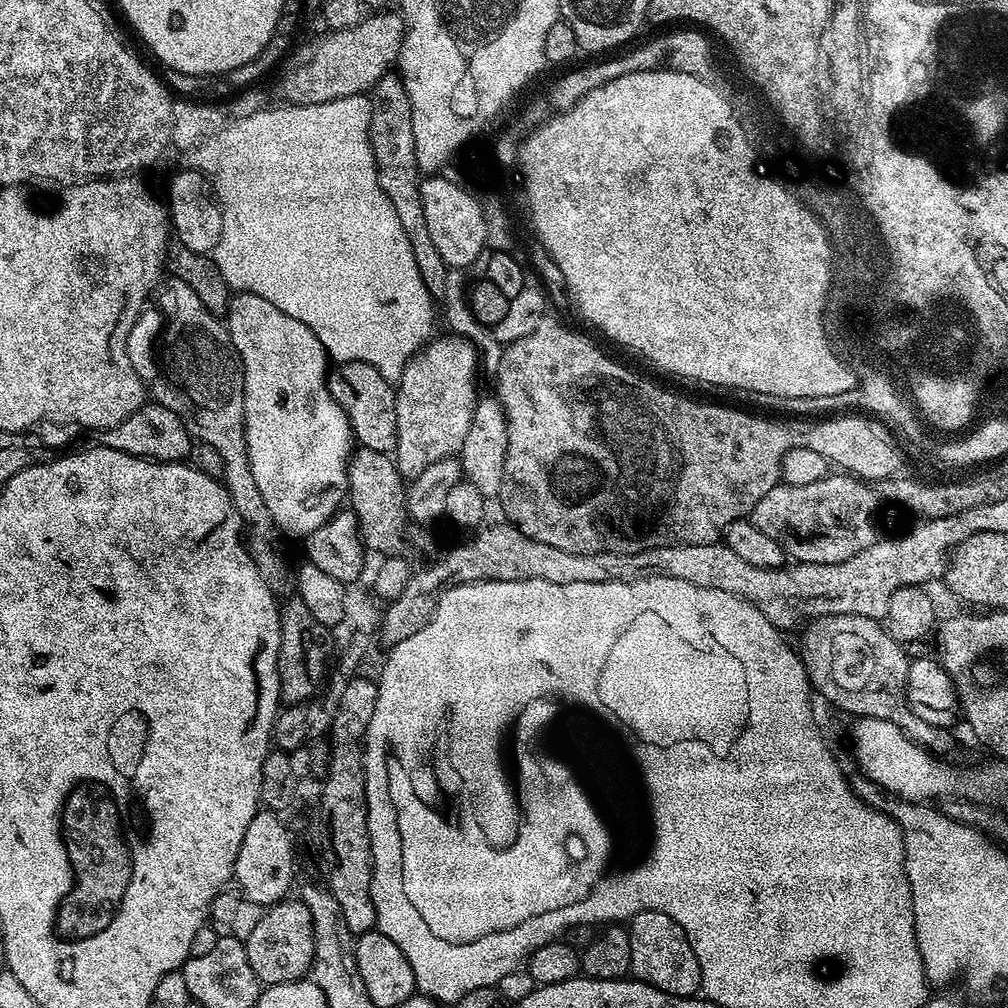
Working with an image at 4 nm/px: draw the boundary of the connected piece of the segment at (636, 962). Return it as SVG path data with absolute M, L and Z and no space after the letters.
M646 910L632 917L627 925L627 930L630 938L631 975L635 979L654 986L671 996L695 997L701 991L698 958L694 958L694 950L682 930L682 926L678 926L678 922L674 922L674 918L669 918L667 914L655 912L654 910Z

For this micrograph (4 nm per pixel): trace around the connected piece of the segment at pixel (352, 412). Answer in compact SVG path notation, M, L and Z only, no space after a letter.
M341 360L328 369L326 381L334 402L344 411L355 443L361 448L391 453L396 446L396 389L374 366L361 360Z

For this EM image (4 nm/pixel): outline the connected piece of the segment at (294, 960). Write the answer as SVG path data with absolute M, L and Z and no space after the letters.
M285 898L279 904L265 907L257 926L251 931L248 940L244 941L244 949L261 985L285 984L291 980L307 977L314 958L314 926L310 918L310 910L296 898Z

